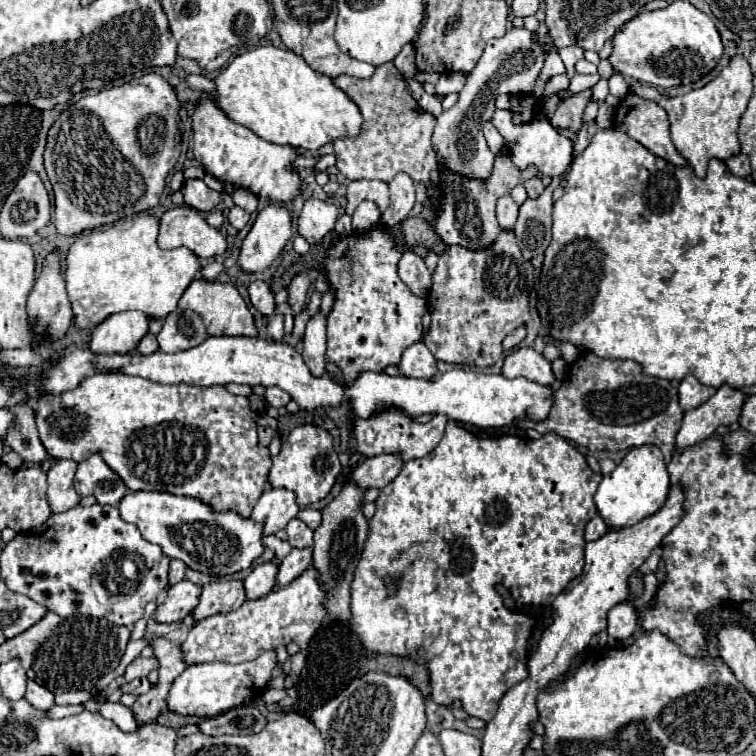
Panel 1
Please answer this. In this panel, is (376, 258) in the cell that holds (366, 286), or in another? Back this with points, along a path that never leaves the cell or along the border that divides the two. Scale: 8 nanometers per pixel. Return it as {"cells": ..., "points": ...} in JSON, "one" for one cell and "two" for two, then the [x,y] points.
{"cells":"one","points":[[375,272]]}

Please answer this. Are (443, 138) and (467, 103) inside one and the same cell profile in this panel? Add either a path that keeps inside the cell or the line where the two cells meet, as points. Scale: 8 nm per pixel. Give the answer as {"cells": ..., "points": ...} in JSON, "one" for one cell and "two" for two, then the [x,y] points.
{"cells":"one","points":[[454,122]]}

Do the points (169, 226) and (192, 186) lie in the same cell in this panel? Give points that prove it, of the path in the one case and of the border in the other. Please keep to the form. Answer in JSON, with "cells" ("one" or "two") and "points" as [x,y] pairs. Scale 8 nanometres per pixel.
{"cells":"two","points":[[183,205],[195,208],[197,211],[200,211],[201,213],[205,214]]}

